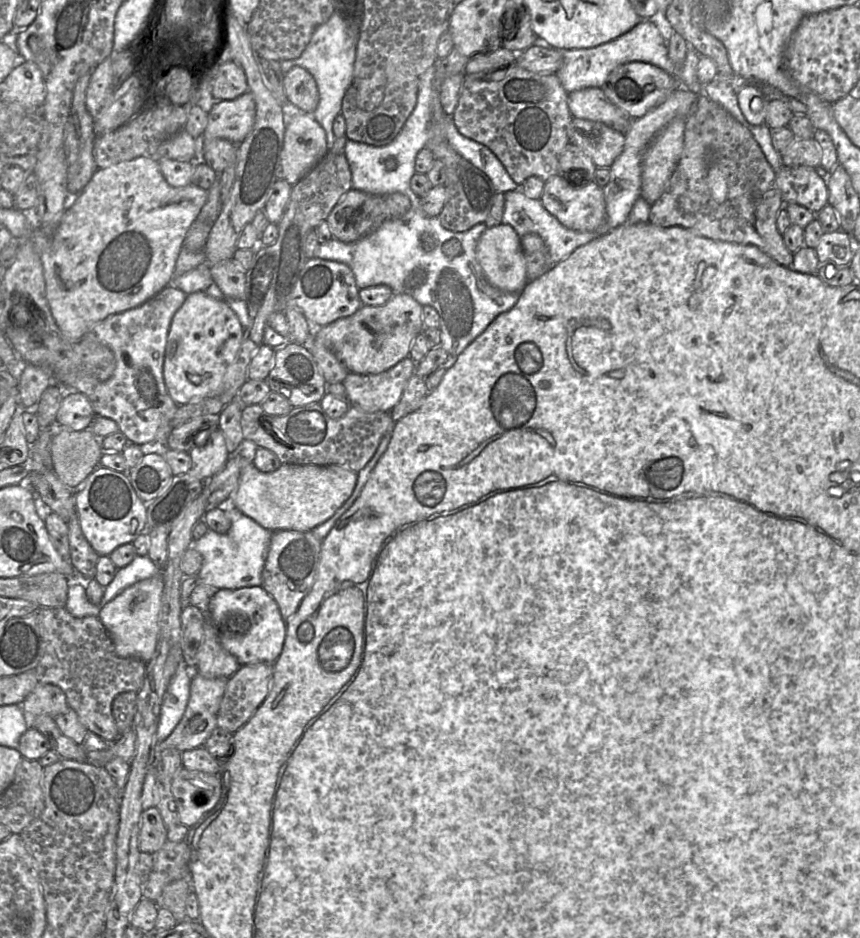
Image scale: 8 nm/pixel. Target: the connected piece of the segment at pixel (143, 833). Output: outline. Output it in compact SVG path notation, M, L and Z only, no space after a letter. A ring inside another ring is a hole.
M152 806L141 813L141 827L139 832L140 852L154 854L167 841L168 829L156 806Z

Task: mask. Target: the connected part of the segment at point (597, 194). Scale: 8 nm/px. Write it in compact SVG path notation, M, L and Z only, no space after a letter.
M554 175L545 181L540 201L544 208L564 227L574 231L595 231L600 228L606 220L606 205L603 188L595 181L583 188L573 188L565 177Z

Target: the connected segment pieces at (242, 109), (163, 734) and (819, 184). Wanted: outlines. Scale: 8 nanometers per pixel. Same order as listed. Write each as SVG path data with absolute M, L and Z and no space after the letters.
M249 90L232 100L215 101L202 138L223 138L238 145L251 131L255 114L256 104Z
M182 661L164 695L157 731L159 742L165 740L181 721L190 698L192 678L191 668Z
M782 165L776 172L776 184L784 205L799 204L817 214L828 204L827 178L819 169Z

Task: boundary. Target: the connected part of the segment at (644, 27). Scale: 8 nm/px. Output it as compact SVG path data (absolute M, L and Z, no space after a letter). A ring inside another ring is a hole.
M649 20L638 23L618 38L594 48L557 50L562 56L562 66L555 75L568 94L583 88L601 88L616 67L635 61L655 65L675 76L681 83L680 88L686 88L696 94L703 92L703 84L697 78L697 65L701 56L694 48L688 48L683 64L676 66L668 57L667 43L659 28Z

